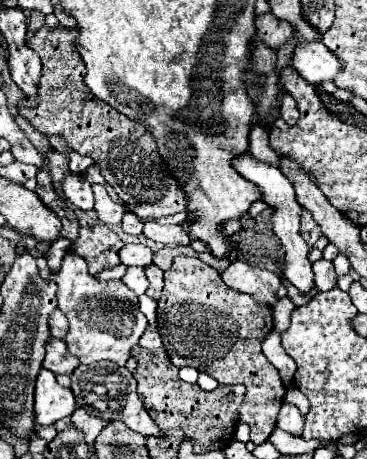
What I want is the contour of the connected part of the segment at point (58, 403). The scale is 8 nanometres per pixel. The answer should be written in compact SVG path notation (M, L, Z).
M42 368L36 380L34 392L34 418L40 426L50 426L60 418L66 418L74 412L76 400L70 388L64 388L56 382L56 376Z

